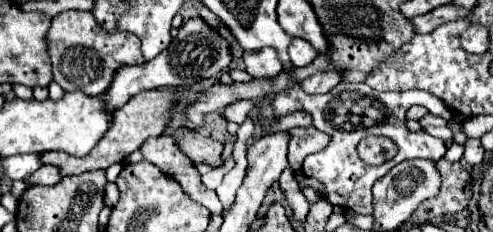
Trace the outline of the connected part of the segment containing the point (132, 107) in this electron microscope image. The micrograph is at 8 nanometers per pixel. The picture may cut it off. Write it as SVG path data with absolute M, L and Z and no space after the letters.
M171 89L143 91L113 113L111 129L101 137L101 141L85 157L71 157L69 153L63 153L63 151L51 151L51 153L43 153L41 159L45 165L59 167L63 175L77 175L77 173L85 173L93 169L107 169L113 163L123 163L149 137L159 137L165 131L165 127L171 123L171 109L177 103L179 103L179 95Z

